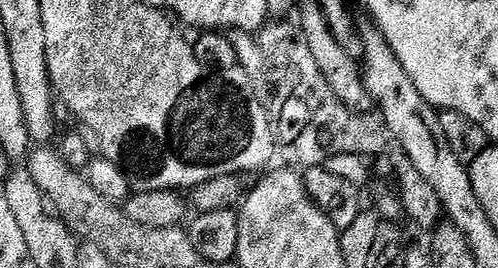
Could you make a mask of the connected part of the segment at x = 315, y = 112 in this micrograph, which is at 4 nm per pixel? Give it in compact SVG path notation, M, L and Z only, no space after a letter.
M283 19L278 23L268 23L253 33L236 29L230 34L237 51L238 68L246 69L251 76L251 86L267 113L278 152L283 152L287 160L284 162L295 167L308 167L326 166L333 155L357 153L364 159L388 157L399 172L397 196L406 220L426 231L434 230L445 217L437 191L433 191L431 184L421 176L421 171L413 167L409 155L405 155L401 143L397 143L393 131L389 131L382 117L374 112L362 117L359 111L337 99L325 75L321 75L321 67L317 67L317 59L313 59L309 43L305 43L303 30L298 24L291 22L290 25L289 21Z

